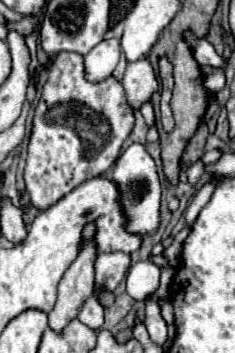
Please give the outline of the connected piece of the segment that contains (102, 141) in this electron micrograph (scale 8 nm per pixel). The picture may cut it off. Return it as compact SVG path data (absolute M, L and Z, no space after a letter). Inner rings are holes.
M68 51L58 53L52 59L52 65L48 67L48 81L44 83L42 97L32 119L32 135L28 143L28 157L24 171L26 191L30 195L32 205L38 211L46 211L66 193L70 193L76 185L108 171L118 159L122 143L128 139L132 129L134 129L134 111L130 109L130 105L126 105L126 93L122 89L122 83L116 77L108 77L98 83L86 81L84 57Z

